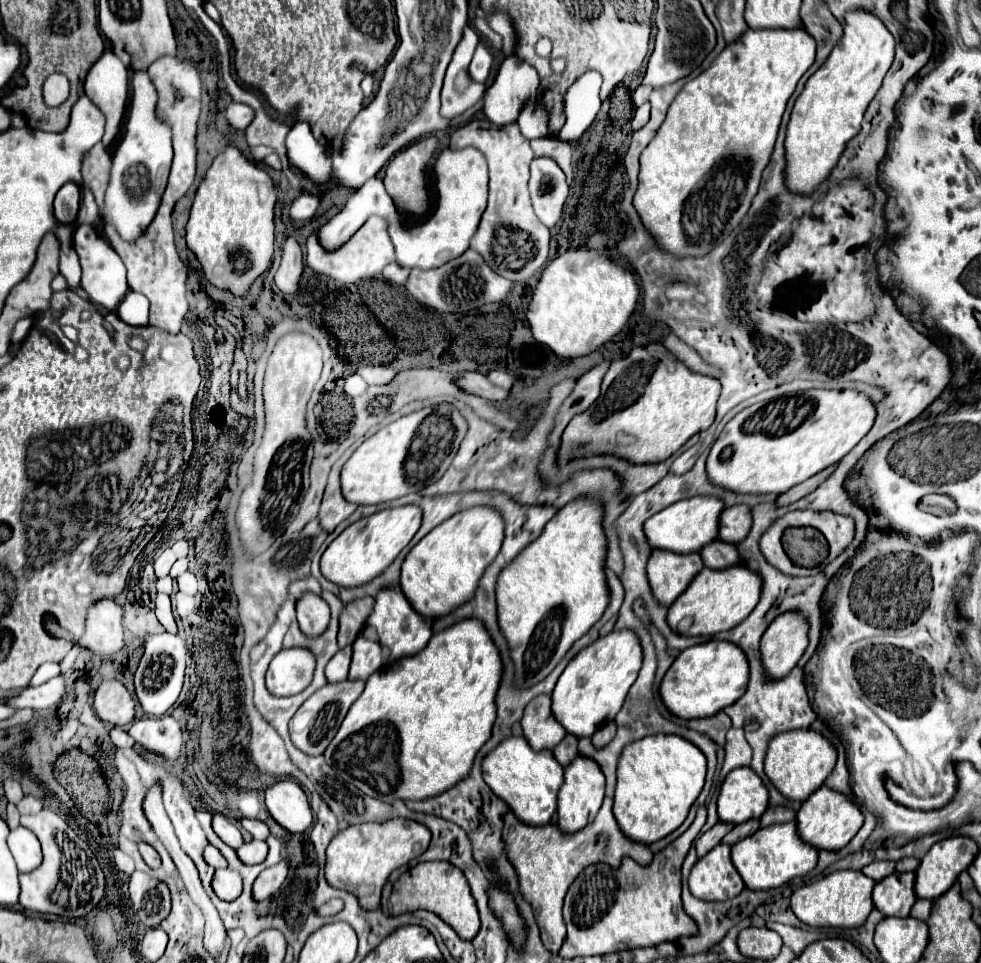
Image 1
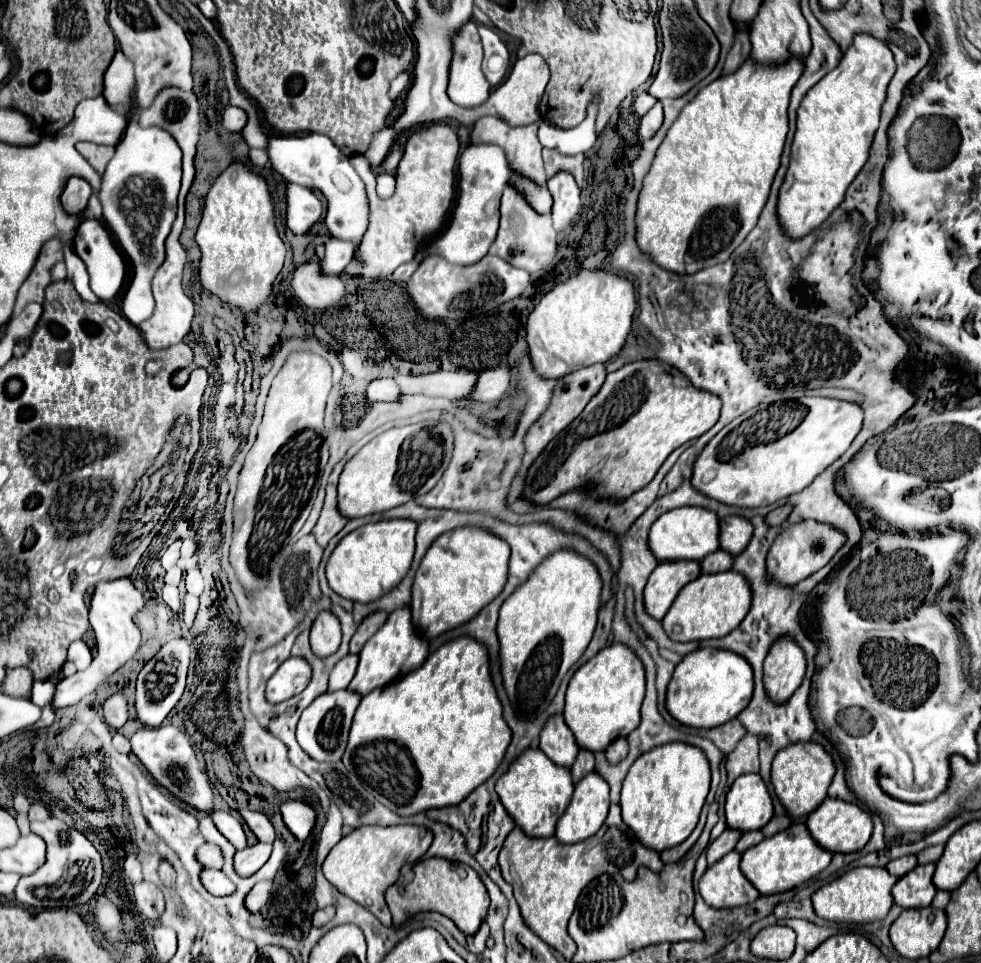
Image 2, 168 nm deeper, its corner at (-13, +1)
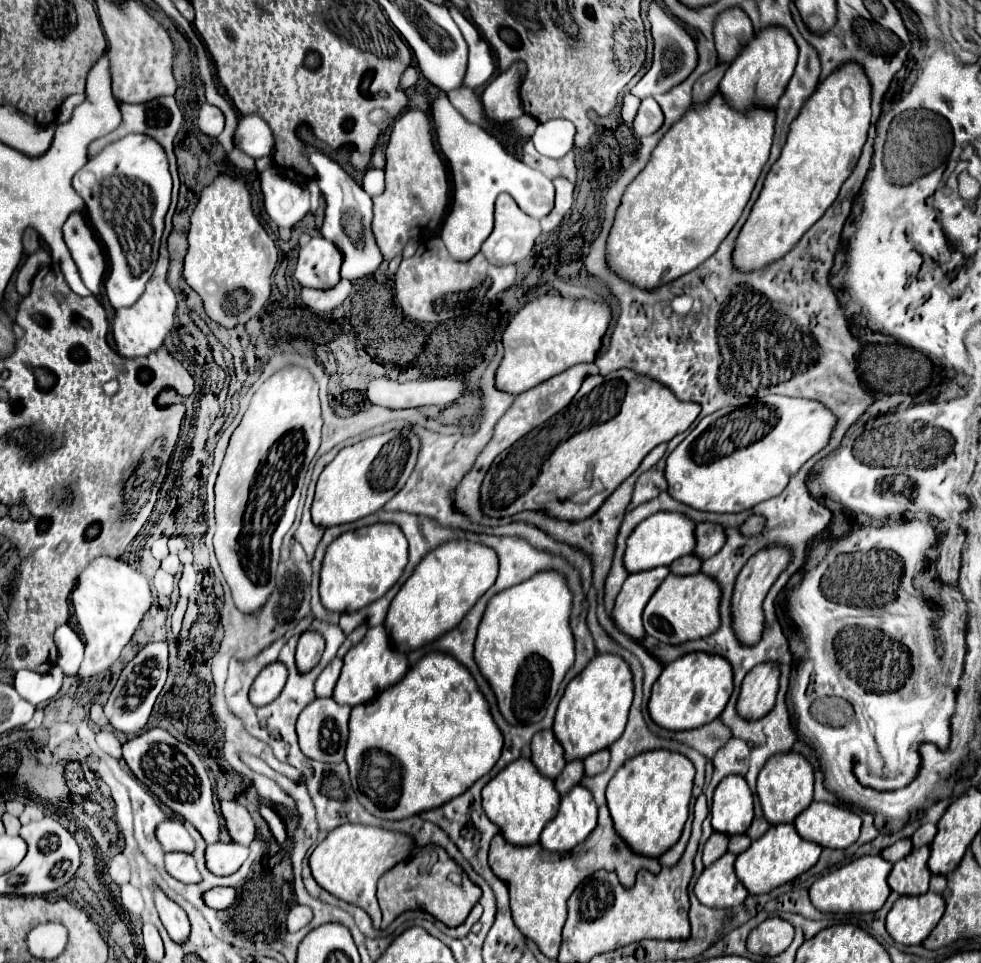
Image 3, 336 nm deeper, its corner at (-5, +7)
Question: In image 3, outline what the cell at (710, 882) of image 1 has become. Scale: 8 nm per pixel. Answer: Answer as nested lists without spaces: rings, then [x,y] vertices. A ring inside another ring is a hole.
[[[734,853],[722,855],[712,867],[706,867],[694,885],[694,893],[702,905],[728,909],[744,903],[748,889],[734,873]]]

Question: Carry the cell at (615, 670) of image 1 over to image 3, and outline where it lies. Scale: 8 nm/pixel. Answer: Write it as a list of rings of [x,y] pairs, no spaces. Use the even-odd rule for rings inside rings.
[[[596,653],[596,657],[568,683],[556,709],[552,729],[564,747],[566,759],[586,759],[588,755],[610,747],[626,727],[632,699],[634,683],[628,663],[614,653]]]

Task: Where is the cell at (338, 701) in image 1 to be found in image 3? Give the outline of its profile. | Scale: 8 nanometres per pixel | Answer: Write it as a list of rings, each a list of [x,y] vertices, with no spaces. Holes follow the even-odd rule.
[[[316,697],[312,703],[308,703],[296,721],[296,735],[302,753],[310,759],[324,763],[342,761],[344,745],[348,739],[348,715],[350,715],[350,707],[336,703],[332,697]]]

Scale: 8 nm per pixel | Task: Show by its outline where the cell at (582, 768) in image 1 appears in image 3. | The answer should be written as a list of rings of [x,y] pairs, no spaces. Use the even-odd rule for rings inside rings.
[[[576,785],[562,797],[558,815],[540,835],[540,845],[548,851],[570,851],[590,835],[596,827],[596,817],[598,809],[592,793],[586,787]]]

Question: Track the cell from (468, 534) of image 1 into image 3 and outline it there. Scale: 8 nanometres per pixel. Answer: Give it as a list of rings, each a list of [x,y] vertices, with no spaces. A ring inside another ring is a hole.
[[[466,539],[446,541],[426,553],[410,579],[392,599],[384,621],[396,649],[410,653],[412,649],[418,649],[456,627],[474,603],[494,585],[498,569],[498,555],[492,547]]]

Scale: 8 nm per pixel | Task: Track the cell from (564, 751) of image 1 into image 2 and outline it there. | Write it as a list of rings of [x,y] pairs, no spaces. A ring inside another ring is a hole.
[[[582,749],[582,751],[578,753],[574,765],[570,767],[572,781],[578,783],[584,775],[588,775],[588,773],[592,773],[592,771],[594,771],[594,755],[592,755],[590,751],[584,751],[584,749]]]

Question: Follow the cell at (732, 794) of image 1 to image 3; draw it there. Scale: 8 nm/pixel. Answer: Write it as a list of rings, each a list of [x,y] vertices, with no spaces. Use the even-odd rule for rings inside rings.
[[[728,775],[720,781],[712,801],[712,827],[718,833],[746,833],[754,819],[754,797],[744,777]]]

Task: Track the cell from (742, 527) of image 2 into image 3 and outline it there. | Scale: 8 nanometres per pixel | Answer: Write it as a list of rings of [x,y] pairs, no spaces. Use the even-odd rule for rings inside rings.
[[[704,521],[696,525],[696,549],[694,555],[700,555],[700,559],[708,559],[716,555],[726,543],[726,533],[722,525]]]

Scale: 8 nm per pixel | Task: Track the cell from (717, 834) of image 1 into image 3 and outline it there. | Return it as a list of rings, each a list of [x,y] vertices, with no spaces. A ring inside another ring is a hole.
[[[712,833],[712,837],[710,837],[710,839],[706,841],[706,845],[704,845],[704,855],[702,855],[704,867],[708,867],[708,865],[714,863],[716,859],[720,859],[726,851],[728,851],[728,835]]]

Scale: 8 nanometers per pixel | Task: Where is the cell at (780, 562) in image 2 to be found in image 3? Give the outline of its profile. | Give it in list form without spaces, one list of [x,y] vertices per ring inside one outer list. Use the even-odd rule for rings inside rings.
[[[768,545],[764,549],[760,549],[756,555],[752,555],[748,559],[748,563],[744,565],[744,569],[740,571],[738,579],[736,579],[736,587],[734,587],[734,595],[732,595],[732,617],[734,617],[734,631],[736,637],[742,643],[756,643],[756,639],[760,639],[762,627],[764,627],[764,613],[762,613],[762,601],[766,597],[766,593],[770,591],[770,587],[776,583],[776,579],[780,577],[780,573],[792,563],[792,551],[790,547],[780,547],[780,545]]]

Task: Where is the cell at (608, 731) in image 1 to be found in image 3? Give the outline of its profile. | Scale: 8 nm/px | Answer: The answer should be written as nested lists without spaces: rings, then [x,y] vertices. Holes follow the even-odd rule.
[[[602,749],[602,751],[592,753],[590,757],[584,759],[586,775],[598,775],[600,771],[604,771],[608,767],[608,761],[610,761],[610,751],[608,749]]]

